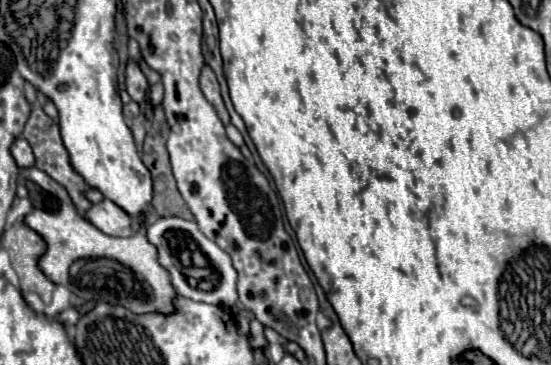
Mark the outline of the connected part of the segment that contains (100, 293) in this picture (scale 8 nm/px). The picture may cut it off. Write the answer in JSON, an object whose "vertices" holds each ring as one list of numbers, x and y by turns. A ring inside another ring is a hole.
{"vertices":[[32,166,20,170,18,176,22,180,36,182,44,190,58,196,62,202,58,212,44,212,34,208,30,214,24,216,24,224,46,242,46,252,44,256,40,256,38,268,46,274,48,280,66,286,68,290,72,290,76,296,84,300,118,304,136,314,176,312,174,300,178,292,176,288,172,288,172,280,168,280,168,272,160,268,160,262,156,260,156,248,148,244,147,221,138,223,136,234,130,238,108,236,100,232,92,222,86,220,86,216,82,216,76,210,68,192,60,184,56,184,46,172,40,172,36,166]]}

